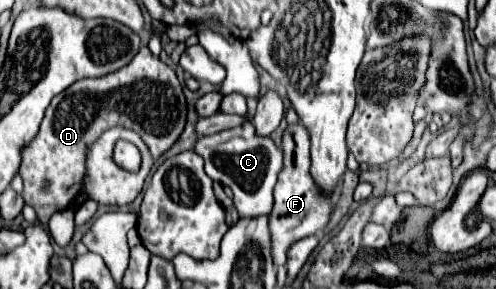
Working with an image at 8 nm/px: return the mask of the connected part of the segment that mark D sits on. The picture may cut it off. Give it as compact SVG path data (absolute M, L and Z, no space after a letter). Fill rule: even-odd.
M143 41L137 57L123 69L97 79L77 81L61 95L55 95L45 111L37 137L23 147L23 165L19 169L23 177L25 203L37 211L43 225L51 215L67 209L67 195L77 195L83 189L85 177L85 153L97 141L107 127L127 127L141 135L155 159L169 151L181 137L187 123L187 101L183 87L175 71L159 57L153 57ZM49 181L49 189L43 191L43 183Z

